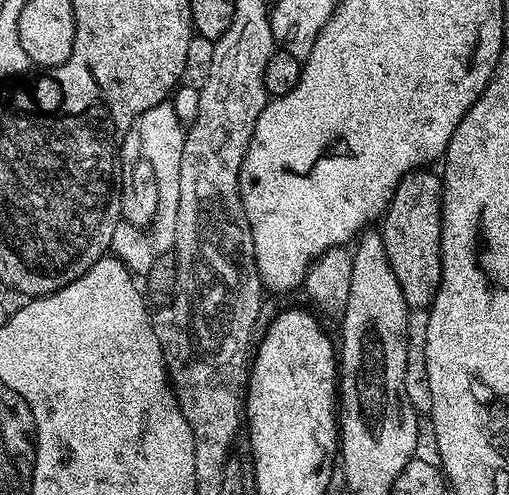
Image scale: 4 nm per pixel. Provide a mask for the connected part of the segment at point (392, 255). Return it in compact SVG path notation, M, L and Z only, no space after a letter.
M414 170L408 172L404 178L399 182L399 186L393 191L393 197L389 199L389 207L383 213L383 219L379 224L379 231L383 238L383 246L387 254L387 262L391 262L391 270L395 274L395 282L399 282L399 290L403 290L403 298L409 303L410 309L423 308L428 309L435 298L439 286L441 285L441 182L442 177L437 176L433 170Z

